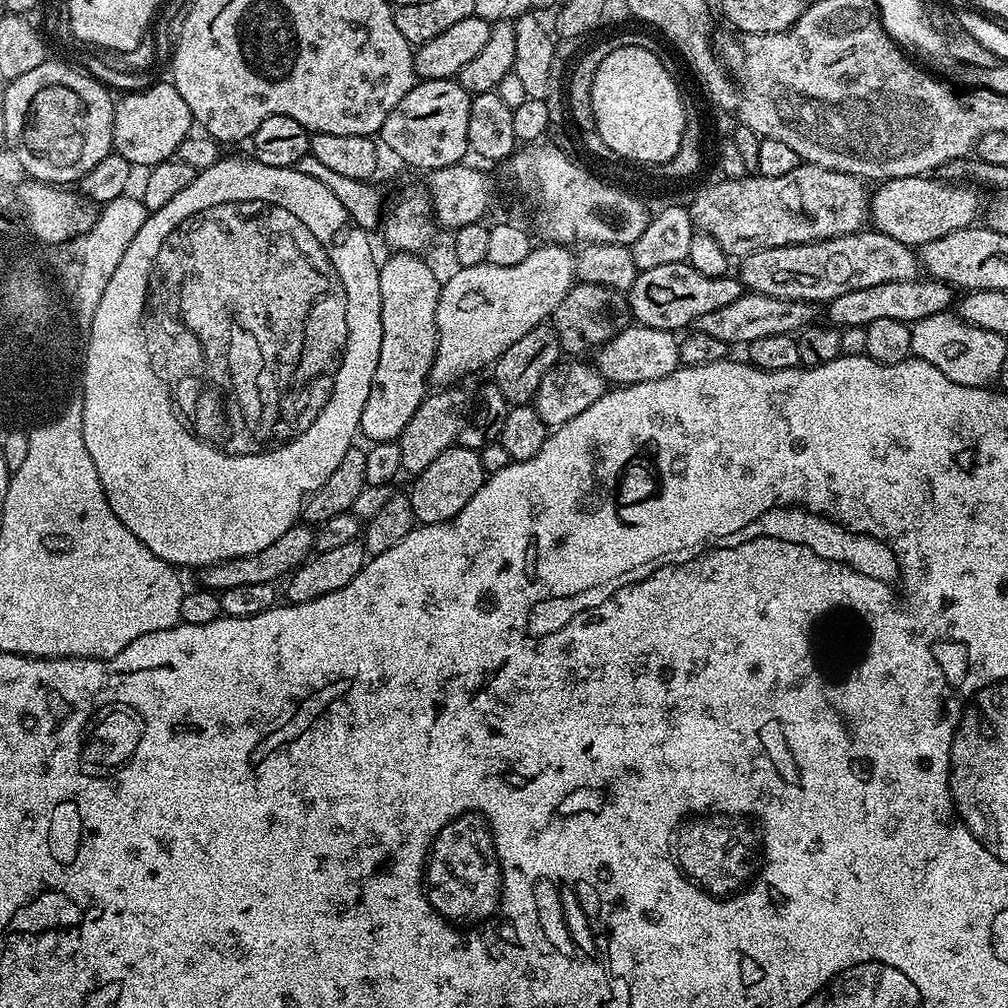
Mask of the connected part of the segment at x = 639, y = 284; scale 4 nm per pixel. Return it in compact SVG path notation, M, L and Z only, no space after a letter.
M670 262L670 266L654 266L654 270L640 272L626 295L628 311L637 325L675 333L676 328L695 325L702 314L710 314L710 310L718 310L718 306L730 306L730 302L743 296L745 291L735 275L706 278L706 274L698 274L698 270L686 262Z

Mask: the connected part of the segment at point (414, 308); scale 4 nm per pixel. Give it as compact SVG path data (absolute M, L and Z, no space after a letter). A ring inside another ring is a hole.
M393 251L391 255L392 257L385 264L383 261L379 265L378 290L382 306L382 350L378 354L374 382L370 386L370 398L366 398L366 406L362 406L360 419L359 435L365 436L368 442L399 441L402 430L406 430L406 422L414 418L414 410L418 410L418 406L424 401L429 391L429 377L432 375L432 363L436 357L436 311L442 283L441 277L436 277L435 270L417 253Z

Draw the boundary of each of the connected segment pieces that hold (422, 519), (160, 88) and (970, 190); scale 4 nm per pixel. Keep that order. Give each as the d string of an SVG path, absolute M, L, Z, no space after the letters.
M453 446L438 454L426 470L415 473L410 491L412 509L420 524L441 524L452 520L464 509L466 502L478 494L478 490L484 485L486 473L482 466L482 458L479 451L474 448L462 448Z
M171 82L152 84L141 92L132 92L115 101L112 113L112 146L115 152L122 154L126 162L134 166L142 166L147 170L153 164L175 157L178 146L190 135L194 121L190 114L190 106L182 102L182 94L178 94Z
M931 175L885 180L877 188L880 189L873 191L870 196L871 227L909 246L934 242L954 230L975 225L982 212L981 193L975 187L949 184L947 180Z

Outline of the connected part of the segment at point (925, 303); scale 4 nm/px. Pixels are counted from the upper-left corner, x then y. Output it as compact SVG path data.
M917 278L906 282L882 282L882 286L866 286L866 290L850 290L850 294L842 294L838 298L827 301L827 323L846 327L867 328L870 322L878 322L878 318L898 318L906 325L913 325L922 318L930 318L939 312L948 312L953 307L953 289L941 280L933 278Z

